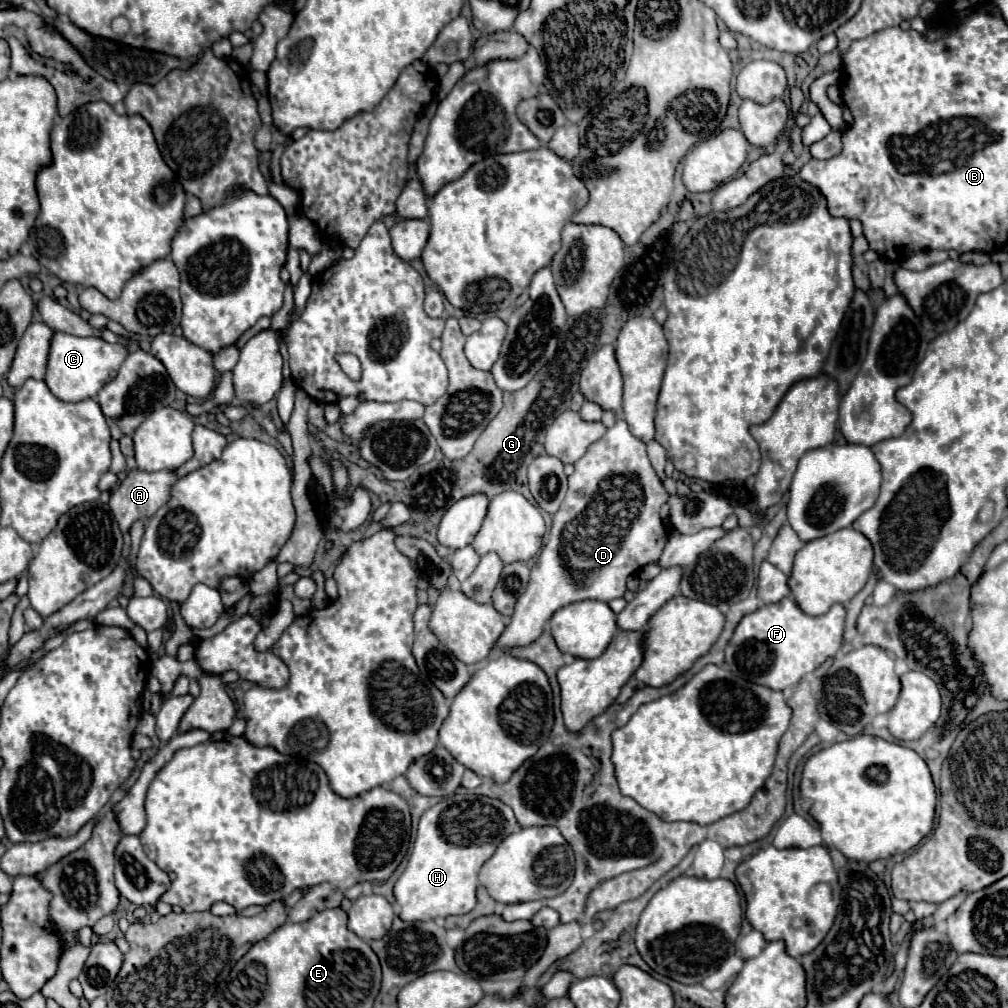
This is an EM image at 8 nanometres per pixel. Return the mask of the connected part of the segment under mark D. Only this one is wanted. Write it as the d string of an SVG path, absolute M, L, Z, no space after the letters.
M617 420L615 426L607 428L605 436L597 440L583 458L575 462L575 472L569 476L567 496L553 516L553 526L549 532L549 540L543 546L535 566L531 568L531 580L525 594L517 600L511 622L495 642L493 650L509 650L517 646L529 646L535 642L547 620L563 606L581 600L601 600L609 602L613 598L621 598L627 590L627 578L641 570L647 564L657 564L659 556L667 542L667 530L661 522L659 510L669 500L667 490L663 488L661 478L655 474L649 464L645 444L637 440L625 420Z

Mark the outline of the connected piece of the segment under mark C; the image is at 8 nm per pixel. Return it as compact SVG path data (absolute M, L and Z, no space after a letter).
M55 332L49 348L49 362L45 384L63 402L81 402L95 398L97 392L117 376L119 366L127 358L127 348L121 344L109 344L103 338L77 338L71 334Z

